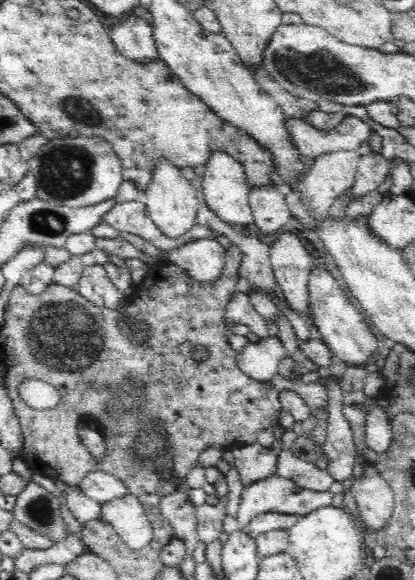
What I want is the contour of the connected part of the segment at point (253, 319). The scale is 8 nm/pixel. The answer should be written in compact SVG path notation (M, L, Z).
M236 291L232 295L225 309L224 323L225 326L233 325L233 323L243 324L260 338L268 336L268 326L265 318L253 308L249 296L243 292Z

